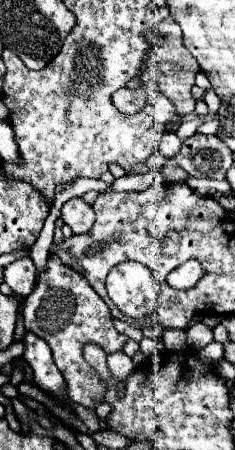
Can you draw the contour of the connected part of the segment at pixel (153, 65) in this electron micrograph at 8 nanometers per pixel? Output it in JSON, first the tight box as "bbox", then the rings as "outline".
{"bbox":[112,16,198,116],"outline":[[[168,16],[164,18],[158,28],[156,28],[156,34],[158,34],[158,44],[150,48],[148,52],[148,60],[146,60],[146,68],[142,70],[140,74],[140,88],[136,90],[130,90],[130,88],[120,88],[112,100],[114,100],[114,106],[120,110],[120,112],[126,112],[126,114],[134,114],[138,112],[138,108],[142,108],[148,100],[148,96],[152,96],[152,92],[160,92],[164,94],[174,106],[176,106],[176,114],[178,116],[186,116],[190,112],[194,112],[194,106],[196,106],[196,100],[192,98],[192,86],[194,86],[194,76],[198,74],[198,64],[196,60],[190,56],[190,52],[184,48],[182,44],[182,36],[180,36],[180,26]]]}

